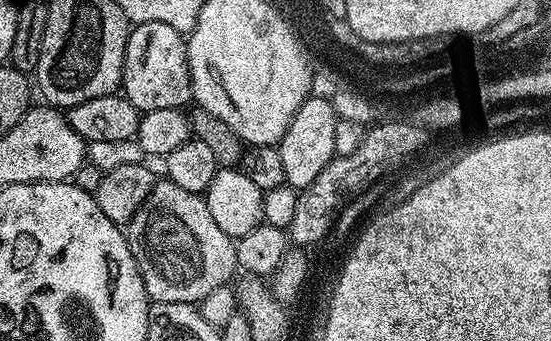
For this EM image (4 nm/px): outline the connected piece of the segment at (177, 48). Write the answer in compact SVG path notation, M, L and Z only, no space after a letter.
M150 21L149 23L135 24L129 30L128 44L126 45L126 57L124 58L124 82L122 84L122 93L130 101L130 105L134 105L142 113L158 109L174 109L187 108L187 103L193 102L192 97L192 78L190 77L190 69L188 68L188 44L185 36L178 29L170 29L170 25L162 25L162 21Z

